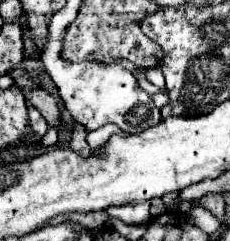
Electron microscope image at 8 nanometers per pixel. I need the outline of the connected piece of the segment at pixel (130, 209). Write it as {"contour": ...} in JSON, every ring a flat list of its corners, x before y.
{"contour":[[149,202,139,204,125,204,125,206,109,206,105,210,111,218,121,218,127,224,143,224,151,218,149,214]]}

